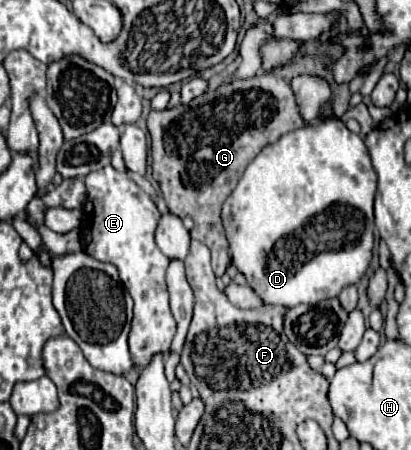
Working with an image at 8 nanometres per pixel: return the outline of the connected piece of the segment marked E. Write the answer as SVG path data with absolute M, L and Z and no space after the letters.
M111 164L89 174L85 178L85 186L87 200L83 204L81 220L83 248L95 260L113 264L119 270L119 278L135 302L131 332L127 338L129 352L133 366L143 368L155 354L167 354L175 336L175 318L169 308L169 294L165 286L169 258L165 258L155 242L161 212L151 196L139 188L127 172L115 170Z

